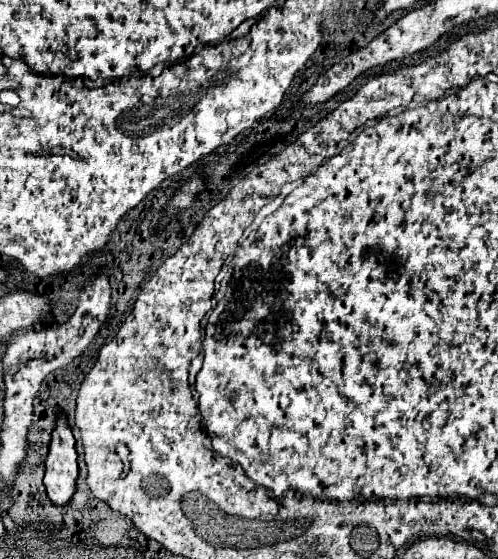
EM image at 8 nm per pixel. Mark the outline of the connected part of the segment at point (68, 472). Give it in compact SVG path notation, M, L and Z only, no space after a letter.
M60 416L52 432L52 442L46 458L44 486L48 498L56 506L66 506L76 492L76 480L78 480L78 464L76 464L74 436L70 432L66 418Z

